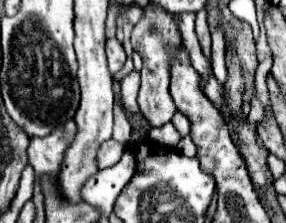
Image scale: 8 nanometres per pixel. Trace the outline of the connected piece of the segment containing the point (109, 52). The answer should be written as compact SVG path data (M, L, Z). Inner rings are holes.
M110 38L106 42L106 56L108 56L108 68L110 68L112 74L122 70L124 62L126 62L126 52L124 52L122 44L116 38Z

